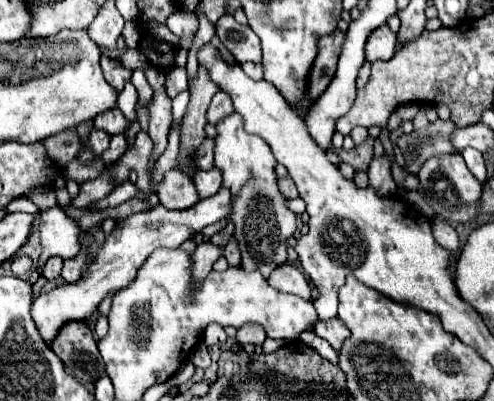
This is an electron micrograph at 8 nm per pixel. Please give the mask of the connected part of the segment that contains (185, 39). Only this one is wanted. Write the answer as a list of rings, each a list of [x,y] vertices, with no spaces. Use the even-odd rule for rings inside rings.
[[[175,12],[173,16],[169,16],[167,20],[167,28],[181,38],[181,48],[183,50],[191,50],[193,46],[193,40],[195,40],[195,34],[199,30],[199,22],[197,22],[197,16],[193,12]]]

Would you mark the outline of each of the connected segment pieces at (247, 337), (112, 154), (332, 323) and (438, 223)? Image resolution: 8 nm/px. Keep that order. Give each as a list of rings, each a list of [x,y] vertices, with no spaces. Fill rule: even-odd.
[[[245,324],[243,328],[237,330],[237,336],[235,336],[235,338],[237,338],[237,342],[239,342],[241,346],[245,346],[245,344],[261,346],[267,336],[265,336],[265,330],[263,330],[259,324]]]
[[[126,133],[112,136],[109,148],[100,155],[106,165],[116,162],[128,150]]]
[[[339,318],[319,320],[319,322],[313,326],[313,332],[315,332],[317,336],[325,338],[335,350],[341,350],[343,340],[349,336],[349,330],[339,322]]]
[[[433,218],[433,234],[435,234],[435,240],[441,246],[449,248],[451,252],[459,248],[459,238],[457,238],[457,232],[455,232],[455,228],[451,224],[447,224],[447,222],[439,220],[439,218]]]

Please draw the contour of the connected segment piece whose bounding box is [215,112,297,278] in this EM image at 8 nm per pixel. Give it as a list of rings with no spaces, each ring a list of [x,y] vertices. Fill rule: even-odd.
[[[233,112],[217,124],[215,138],[215,168],[223,174],[223,186],[233,192],[233,212],[229,220],[235,224],[235,240],[241,252],[241,268],[247,272],[259,270],[265,278],[287,262],[287,238],[297,230],[297,216],[285,206],[285,196],[277,188],[275,158],[269,144],[251,136],[243,128],[243,118]]]

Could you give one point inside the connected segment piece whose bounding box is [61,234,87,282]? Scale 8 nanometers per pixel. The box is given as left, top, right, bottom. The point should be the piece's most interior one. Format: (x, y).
(72, 269)

